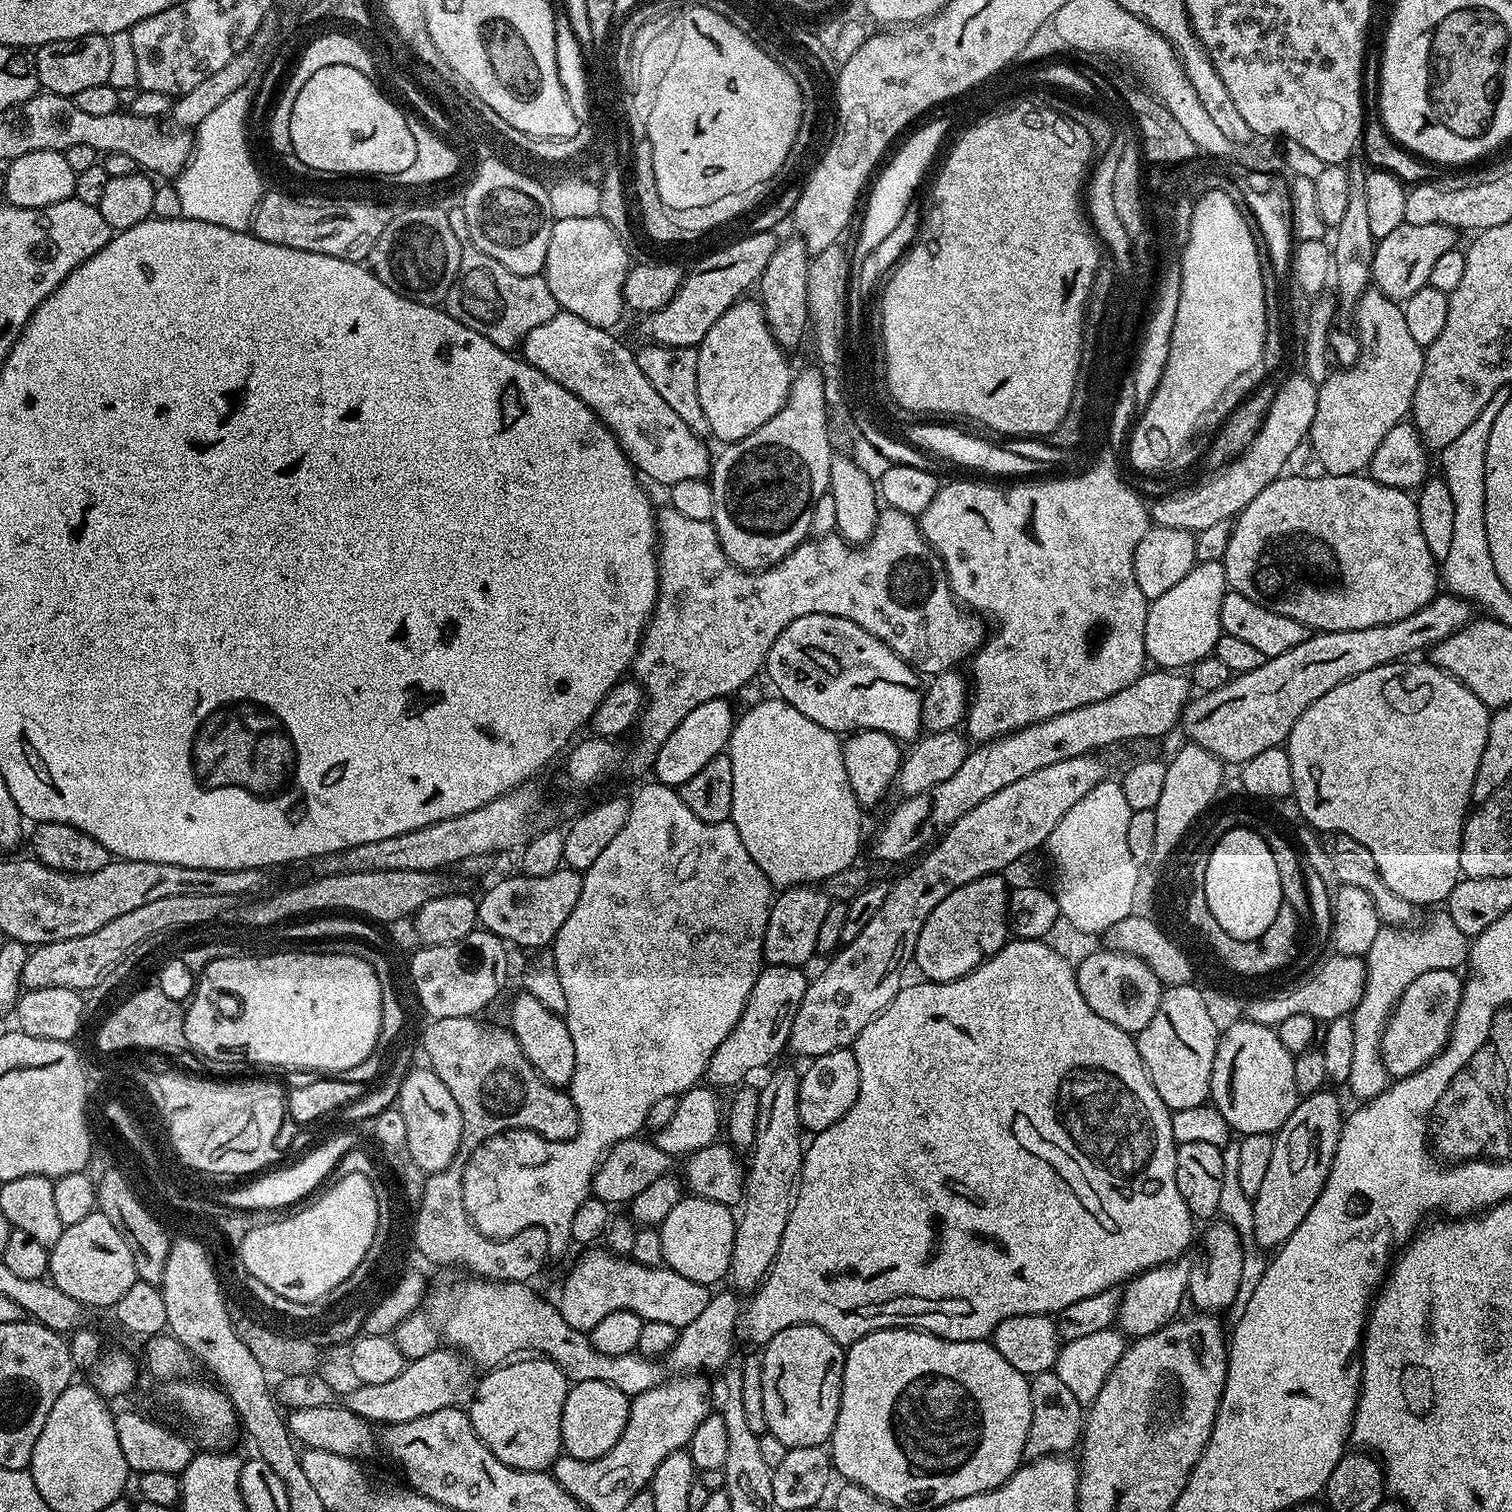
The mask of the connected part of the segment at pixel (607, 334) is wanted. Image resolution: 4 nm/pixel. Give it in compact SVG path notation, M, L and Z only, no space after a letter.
M560 310L550 322L542 322L542 326L526 334L522 341L522 358L542 370L546 378L554 378L558 386L566 386L570 394L582 398L612 431L620 448L645 477L648 475L663 486L685 478L705 479L712 471L714 459L704 445L705 437L692 432L690 426L666 406L658 390L646 382L646 374L638 370L635 351L612 335L609 329L590 326L590 322Z

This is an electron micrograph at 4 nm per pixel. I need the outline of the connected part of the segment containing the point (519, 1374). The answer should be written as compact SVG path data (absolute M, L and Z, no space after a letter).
M516 1358L505 1362L499 1368L483 1373L476 1384L476 1393L472 1396L472 1405L466 1411L478 1438L498 1458L514 1470L542 1472L551 1469L562 1454L560 1431L562 1430L562 1410L568 1397L570 1381L558 1365L543 1358Z

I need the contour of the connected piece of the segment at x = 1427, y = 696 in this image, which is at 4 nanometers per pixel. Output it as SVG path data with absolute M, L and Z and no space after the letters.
M1397 662L1383 664L1374 670L1366 670L1330 690L1330 694L1322 694L1307 710L1294 722L1292 733L1286 741L1286 751L1290 758L1290 770L1294 774L1292 795L1296 796L1298 806L1305 821L1312 823L1320 834L1341 832L1350 834L1354 842L1362 842L1370 854L1374 854L1376 868L1380 877L1406 902L1413 906L1420 904L1443 905L1448 899L1450 890L1460 879L1460 843L1464 833L1464 821L1468 819L1470 805L1473 803L1472 787L1474 774L1478 774L1478 762L1482 762L1482 750L1486 750L1488 737L1488 721L1490 709L1477 698L1460 680L1454 679L1448 672L1443 672L1431 662L1425 664L1408 664L1412 662Z

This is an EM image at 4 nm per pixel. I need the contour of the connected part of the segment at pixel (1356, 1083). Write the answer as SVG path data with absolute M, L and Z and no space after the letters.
M1447 914L1426 921L1421 928L1416 927L1381 926L1366 957L1368 974L1364 994L1356 1009L1350 1013L1354 1030L1354 1055L1347 1082L1347 1087L1352 1088L1360 1102L1371 1100L1389 1087L1390 1077L1380 1057L1380 1043L1386 1022L1396 1009L1406 986L1410 986L1418 974L1426 974L1426 970L1455 969L1456 959L1462 956L1460 943L1465 937Z

